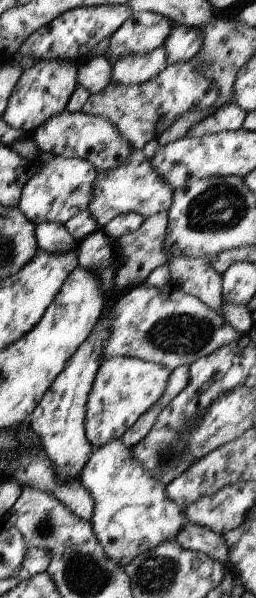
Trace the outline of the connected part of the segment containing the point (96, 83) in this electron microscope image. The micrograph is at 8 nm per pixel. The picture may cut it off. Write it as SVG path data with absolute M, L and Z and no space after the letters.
M104 55L84 59L77 66L77 81L92 95L101 93L112 82L113 66Z

